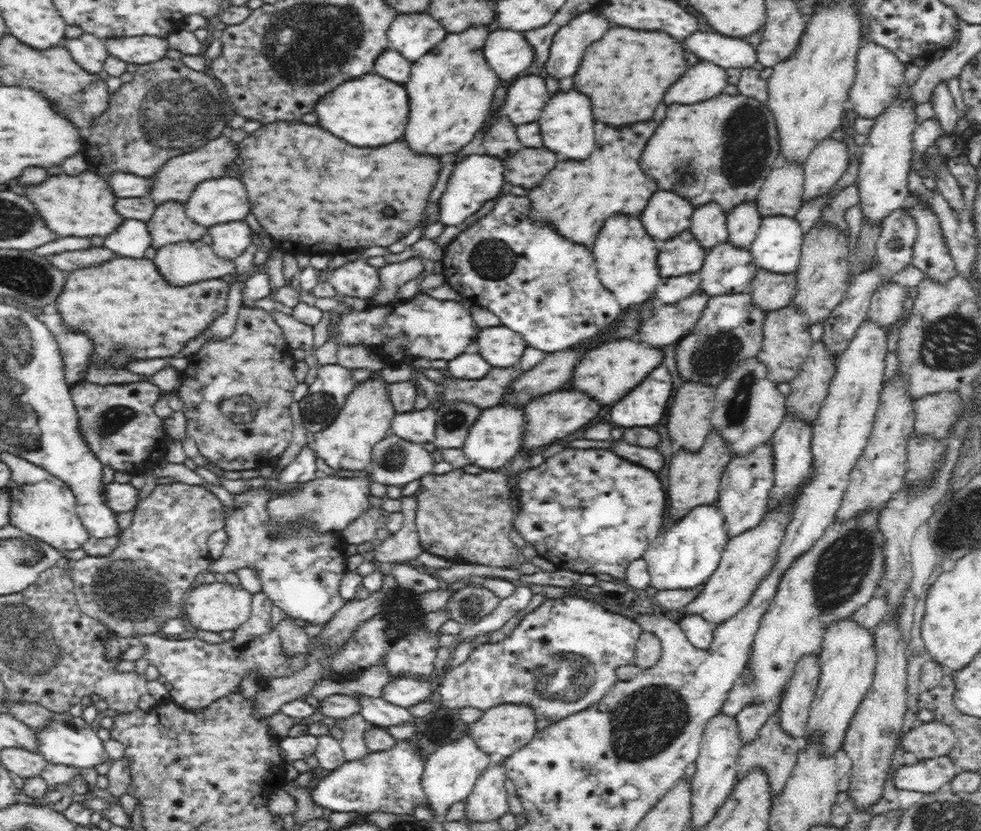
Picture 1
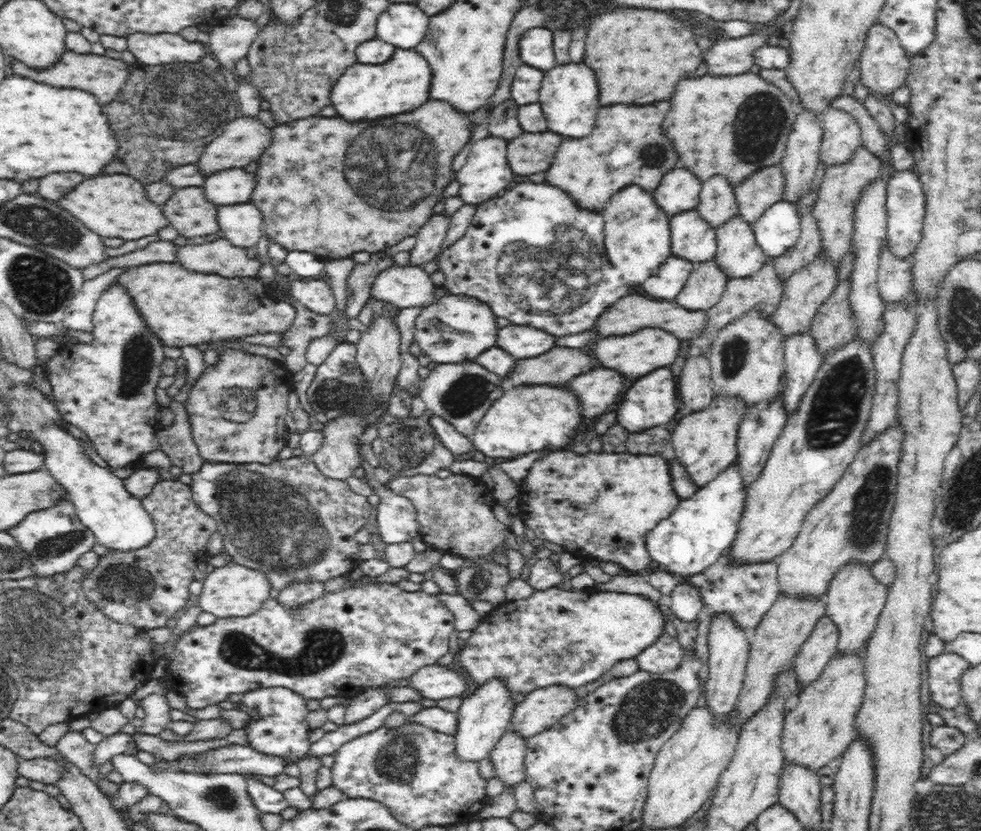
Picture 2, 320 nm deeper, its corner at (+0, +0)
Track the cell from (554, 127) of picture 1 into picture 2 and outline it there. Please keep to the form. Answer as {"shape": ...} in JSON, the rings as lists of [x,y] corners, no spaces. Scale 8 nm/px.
{"shape":[[[584,62],[556,64],[554,68],[543,71],[543,82],[539,92],[539,103],[548,131],[570,138],[584,138],[592,132],[598,114],[598,82],[596,74]]]}

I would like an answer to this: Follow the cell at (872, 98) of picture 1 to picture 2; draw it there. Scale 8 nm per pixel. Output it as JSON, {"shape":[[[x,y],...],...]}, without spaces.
{"shape":[[[879,21],[871,26],[867,32],[868,40],[860,53],[860,78],[866,88],[879,94],[892,94],[894,90],[904,85],[908,76],[910,59],[904,47],[900,45],[900,39],[892,29],[885,28]]]}

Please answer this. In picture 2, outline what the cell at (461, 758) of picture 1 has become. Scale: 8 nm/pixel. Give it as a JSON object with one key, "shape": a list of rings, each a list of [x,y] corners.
{"shape":[[[488,680],[484,686],[468,694],[457,710],[457,731],[454,752],[458,760],[482,762],[491,753],[500,737],[508,732],[516,703],[504,680]]]}

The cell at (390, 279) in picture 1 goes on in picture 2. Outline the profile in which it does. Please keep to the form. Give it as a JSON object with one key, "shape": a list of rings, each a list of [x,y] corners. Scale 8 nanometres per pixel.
{"shape":[[[434,212],[426,221],[424,226],[415,236],[415,245],[409,250],[410,266],[419,266],[426,264],[436,258],[441,251],[448,227],[450,226],[451,217],[442,212]]]}

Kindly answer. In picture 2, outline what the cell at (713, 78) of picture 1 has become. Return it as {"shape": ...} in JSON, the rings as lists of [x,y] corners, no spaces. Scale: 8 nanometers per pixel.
{"shape":[[[768,32],[716,41],[716,44],[704,53],[707,72],[714,77],[742,74],[754,66],[753,52],[758,47],[784,43],[784,41],[774,38],[772,33]]]}

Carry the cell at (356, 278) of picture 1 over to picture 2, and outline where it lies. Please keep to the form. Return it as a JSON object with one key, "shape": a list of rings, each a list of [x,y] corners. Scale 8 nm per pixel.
{"shape":[[[394,264],[392,267],[383,270],[374,279],[371,295],[376,301],[390,302],[400,309],[418,307],[422,310],[438,300],[438,298],[435,298],[438,289],[440,287],[434,284],[426,270],[410,265],[401,267]]]}

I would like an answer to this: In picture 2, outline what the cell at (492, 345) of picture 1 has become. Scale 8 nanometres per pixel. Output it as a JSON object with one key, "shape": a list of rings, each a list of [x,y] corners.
{"shape":[[[510,323],[498,332],[498,346],[510,352],[514,358],[532,358],[552,350],[557,337],[533,326]]]}

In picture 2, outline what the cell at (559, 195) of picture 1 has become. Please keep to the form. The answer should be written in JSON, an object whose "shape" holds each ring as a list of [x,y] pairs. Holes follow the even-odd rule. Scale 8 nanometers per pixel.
{"shape":[[[670,102],[654,106],[608,106],[600,108],[596,126],[588,138],[568,138],[560,144],[546,182],[568,192],[582,208],[602,210],[604,204],[624,186],[638,184],[654,191],[662,176],[676,168],[678,158],[672,142],[664,138],[662,120],[670,110]],[[656,160],[656,162],[654,162]]]}

